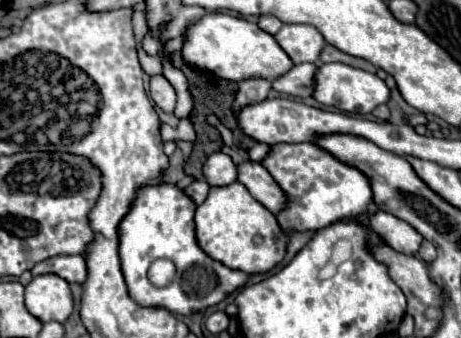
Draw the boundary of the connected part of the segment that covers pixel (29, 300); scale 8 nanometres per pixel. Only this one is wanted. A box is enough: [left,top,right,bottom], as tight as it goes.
[25,274,73,322]

